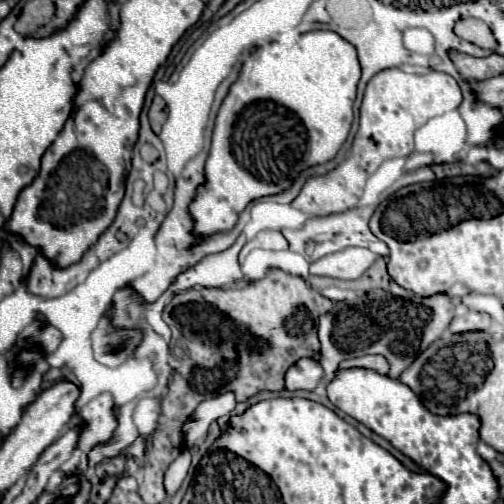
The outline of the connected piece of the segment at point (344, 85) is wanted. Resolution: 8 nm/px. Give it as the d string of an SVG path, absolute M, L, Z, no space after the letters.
M310 31L288 45L266 43L256 47L256 51L244 59L238 79L218 111L212 147L204 167L206 185L198 189L188 207L190 217L194 217L194 233L198 233L198 237L210 237L210 233L230 231L248 203L290 189L304 169L334 159L352 127L352 105L360 73L354 45L334 31Z

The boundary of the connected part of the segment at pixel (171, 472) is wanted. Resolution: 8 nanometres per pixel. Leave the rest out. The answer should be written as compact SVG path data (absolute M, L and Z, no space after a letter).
M184 449L184 451L176 457L176 461L168 467L168 471L166 471L164 485L166 485L166 493L168 493L170 497L172 497L172 495L178 491L178 487L182 485L188 469L190 469L190 453Z

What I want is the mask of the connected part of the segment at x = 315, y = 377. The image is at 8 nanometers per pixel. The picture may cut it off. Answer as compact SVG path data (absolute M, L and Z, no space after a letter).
M302 359L296 365L292 365L286 373L286 389L288 391L312 391L318 387L322 379L322 367L314 359Z

